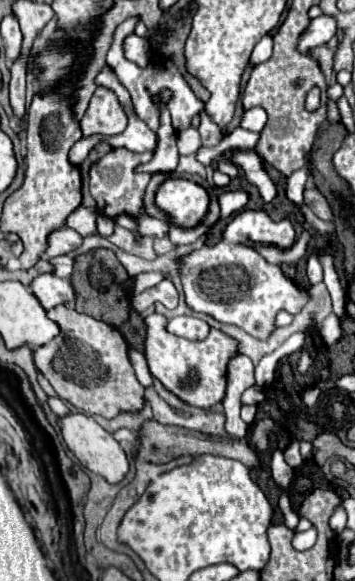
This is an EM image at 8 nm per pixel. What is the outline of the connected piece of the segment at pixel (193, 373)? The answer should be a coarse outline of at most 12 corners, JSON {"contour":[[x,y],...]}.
{"contour":[[152,313],[146,359],[154,379],[192,407],[224,399],[236,341],[166,331]]}

